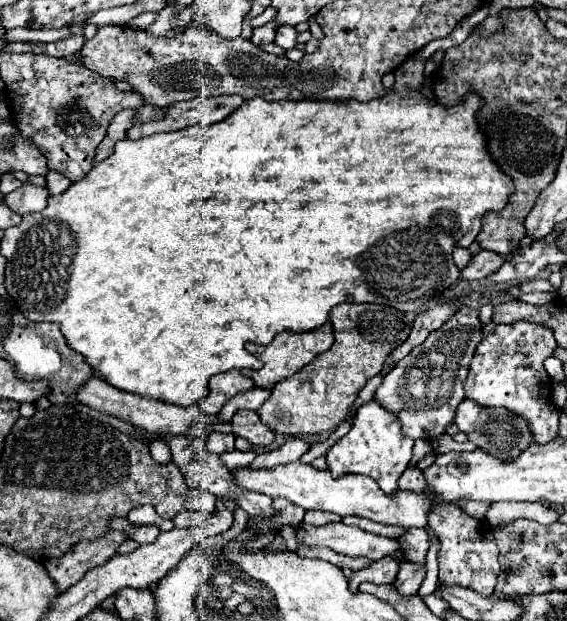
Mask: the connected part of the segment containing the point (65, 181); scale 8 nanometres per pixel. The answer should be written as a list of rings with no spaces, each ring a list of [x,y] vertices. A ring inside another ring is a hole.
[[[49,172],[49,176],[47,176],[47,188],[49,188],[49,194],[61,194],[61,192],[65,192],[69,186],[71,186],[73,182],[69,180],[69,178],[65,178],[63,174],[59,174],[59,172]]]

